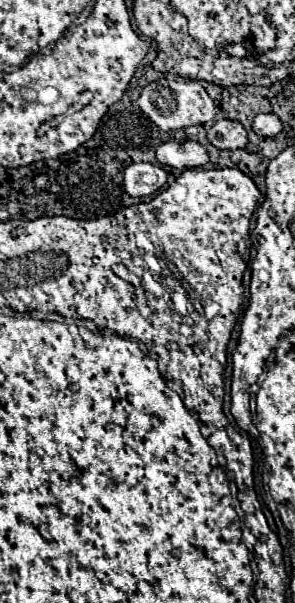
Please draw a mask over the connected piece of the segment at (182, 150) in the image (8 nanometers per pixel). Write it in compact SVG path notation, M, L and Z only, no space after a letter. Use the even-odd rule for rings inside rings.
M194 141L162 143L156 149L156 157L162 165L176 167L176 169L192 169L192 167L202 167L202 165L208 163L206 149L200 143L194 143Z

